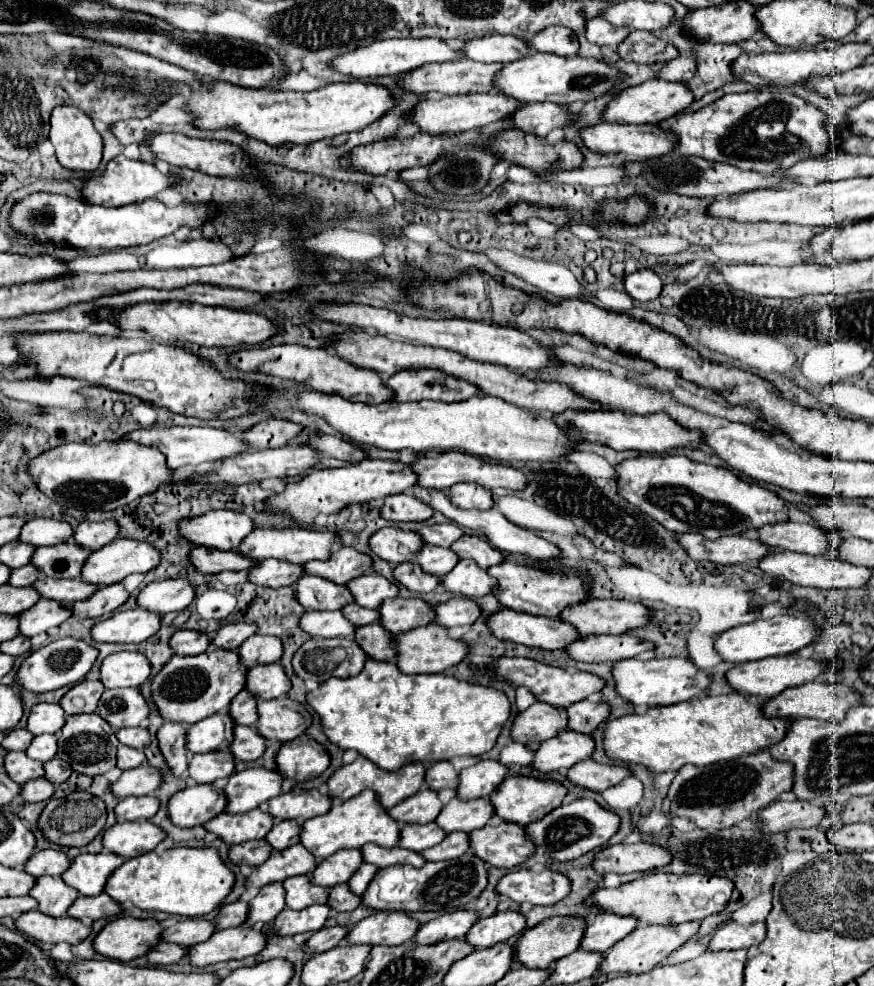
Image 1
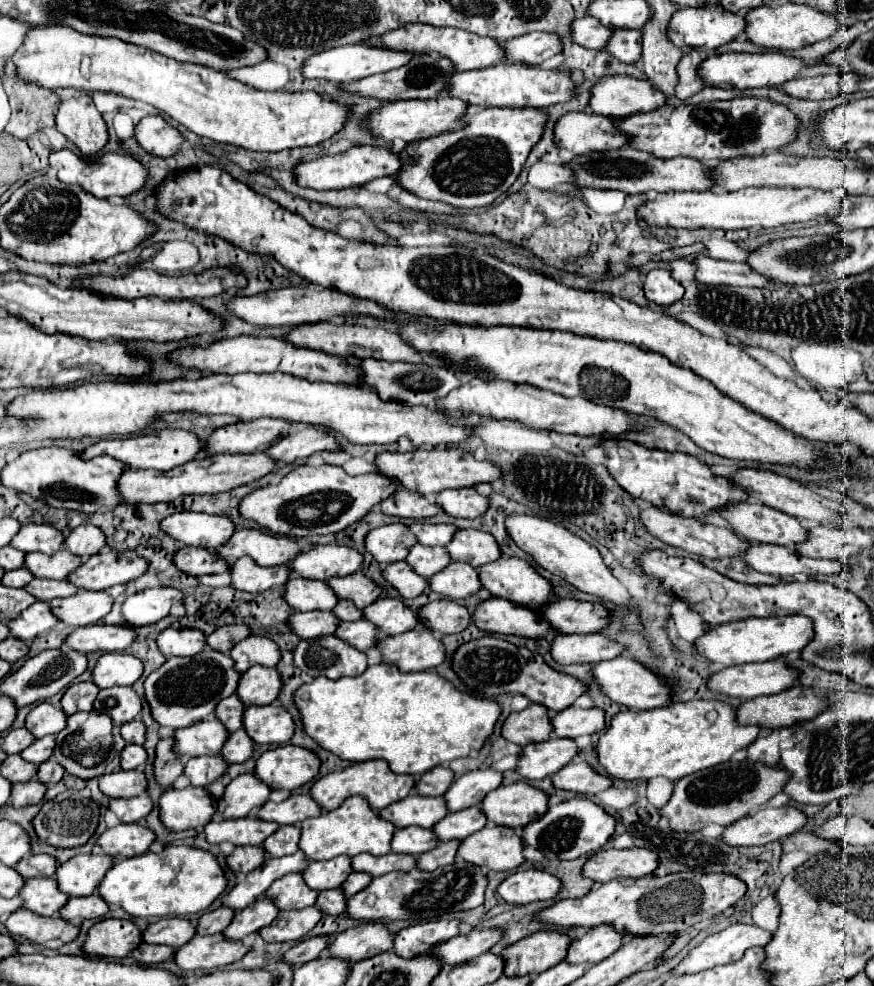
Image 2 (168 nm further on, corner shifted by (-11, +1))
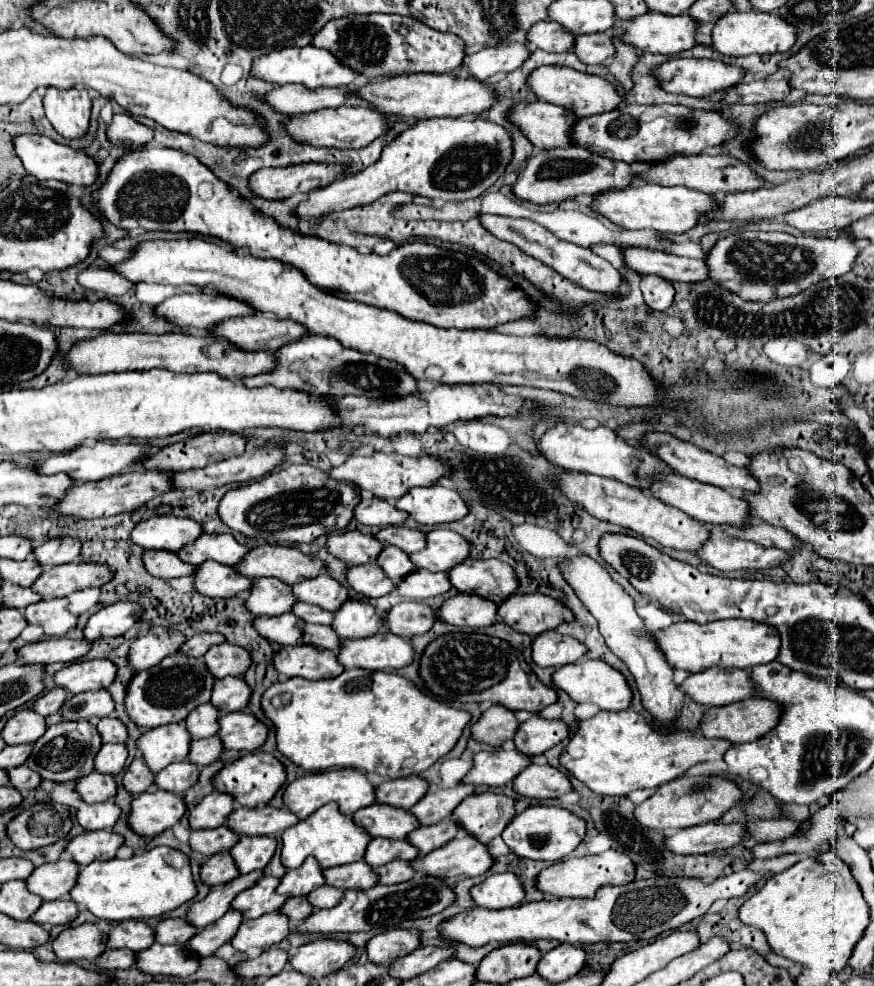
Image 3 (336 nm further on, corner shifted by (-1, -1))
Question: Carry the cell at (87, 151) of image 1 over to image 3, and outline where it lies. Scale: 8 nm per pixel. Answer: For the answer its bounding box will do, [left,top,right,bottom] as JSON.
[43,86,91,138]

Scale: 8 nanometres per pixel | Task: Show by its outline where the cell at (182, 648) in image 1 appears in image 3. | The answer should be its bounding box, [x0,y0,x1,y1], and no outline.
[127,628,185,672]

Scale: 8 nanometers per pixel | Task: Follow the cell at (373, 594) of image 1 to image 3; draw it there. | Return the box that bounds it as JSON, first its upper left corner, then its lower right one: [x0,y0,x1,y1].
[291,572,349,612]

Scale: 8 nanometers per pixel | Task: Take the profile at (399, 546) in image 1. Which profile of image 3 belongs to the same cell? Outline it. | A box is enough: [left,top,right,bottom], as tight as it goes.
[327,530,383,564]

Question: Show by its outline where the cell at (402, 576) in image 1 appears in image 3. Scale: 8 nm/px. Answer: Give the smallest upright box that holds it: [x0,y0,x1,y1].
[345,562,393,598]

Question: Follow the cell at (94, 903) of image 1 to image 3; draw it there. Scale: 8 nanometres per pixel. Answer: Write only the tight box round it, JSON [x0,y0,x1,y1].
[31,900,77,926]

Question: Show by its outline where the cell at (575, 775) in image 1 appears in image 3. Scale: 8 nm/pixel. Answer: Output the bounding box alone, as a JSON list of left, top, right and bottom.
[511,764,571,800]

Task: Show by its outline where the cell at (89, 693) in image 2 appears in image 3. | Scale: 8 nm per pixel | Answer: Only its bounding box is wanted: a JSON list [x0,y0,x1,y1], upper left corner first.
[31,686,67,716]

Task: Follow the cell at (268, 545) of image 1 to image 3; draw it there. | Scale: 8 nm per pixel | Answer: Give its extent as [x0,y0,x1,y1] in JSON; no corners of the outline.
[177,532,247,566]

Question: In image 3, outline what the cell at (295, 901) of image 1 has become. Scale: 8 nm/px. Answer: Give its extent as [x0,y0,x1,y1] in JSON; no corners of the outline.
[231,876,289,920]

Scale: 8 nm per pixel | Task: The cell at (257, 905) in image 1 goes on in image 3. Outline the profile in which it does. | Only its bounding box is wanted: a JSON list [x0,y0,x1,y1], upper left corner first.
[185,910,241,958]

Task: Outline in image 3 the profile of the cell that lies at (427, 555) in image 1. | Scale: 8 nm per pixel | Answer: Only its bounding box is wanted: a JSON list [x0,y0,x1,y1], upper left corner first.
[375,546,413,582]

